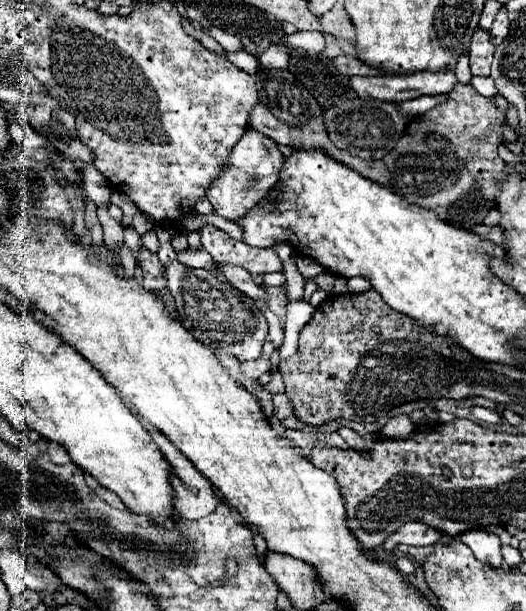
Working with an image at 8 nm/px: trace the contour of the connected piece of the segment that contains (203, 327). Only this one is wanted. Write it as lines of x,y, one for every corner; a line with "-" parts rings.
159,223
155,227
155,233
161,243
157,255
167,269
167,277
169,277
167,287
175,297
175,307
179,311
177,315
181,323
193,333
193,337
197,337
201,343
205,343
215,351
223,349
225,353
235,355
239,361
257,359
267,339
267,321
259,313
259,305
251,297
243,295
241,291
235,291
235,287
231,287
229,283
219,283
205,269
199,271
199,269
183,267
175,259
175,249
171,247
173,229
175,229
173,223

